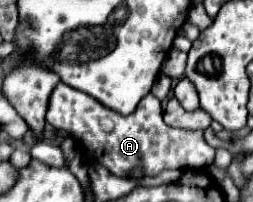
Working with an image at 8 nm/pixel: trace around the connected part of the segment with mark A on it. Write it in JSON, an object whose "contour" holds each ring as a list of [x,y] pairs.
{"contour":[[[58,83],[50,97],[46,121],[58,131],[72,135],[74,141],[86,141],[88,161],[100,161],[104,157],[104,167],[116,177],[130,177],[136,167],[142,167],[144,175],[154,177],[164,169],[202,169],[214,161],[214,149],[204,141],[202,131],[184,131],[166,125],[160,101],[152,93],[138,103],[134,113],[118,115],[102,107],[96,99],[90,99],[90,95]]]}

